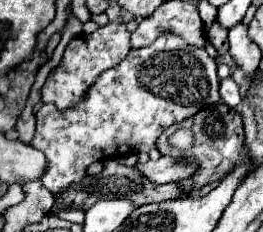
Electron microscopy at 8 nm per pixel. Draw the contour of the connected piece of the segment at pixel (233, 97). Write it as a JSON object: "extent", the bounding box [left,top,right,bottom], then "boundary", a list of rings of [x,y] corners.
{"extent":[220,78,240,108],"boundary":[[[232,78],[222,80],[222,84],[220,84],[220,96],[222,96],[222,100],[230,108],[238,108],[238,104],[240,104],[240,92],[238,92],[238,84]]]}

